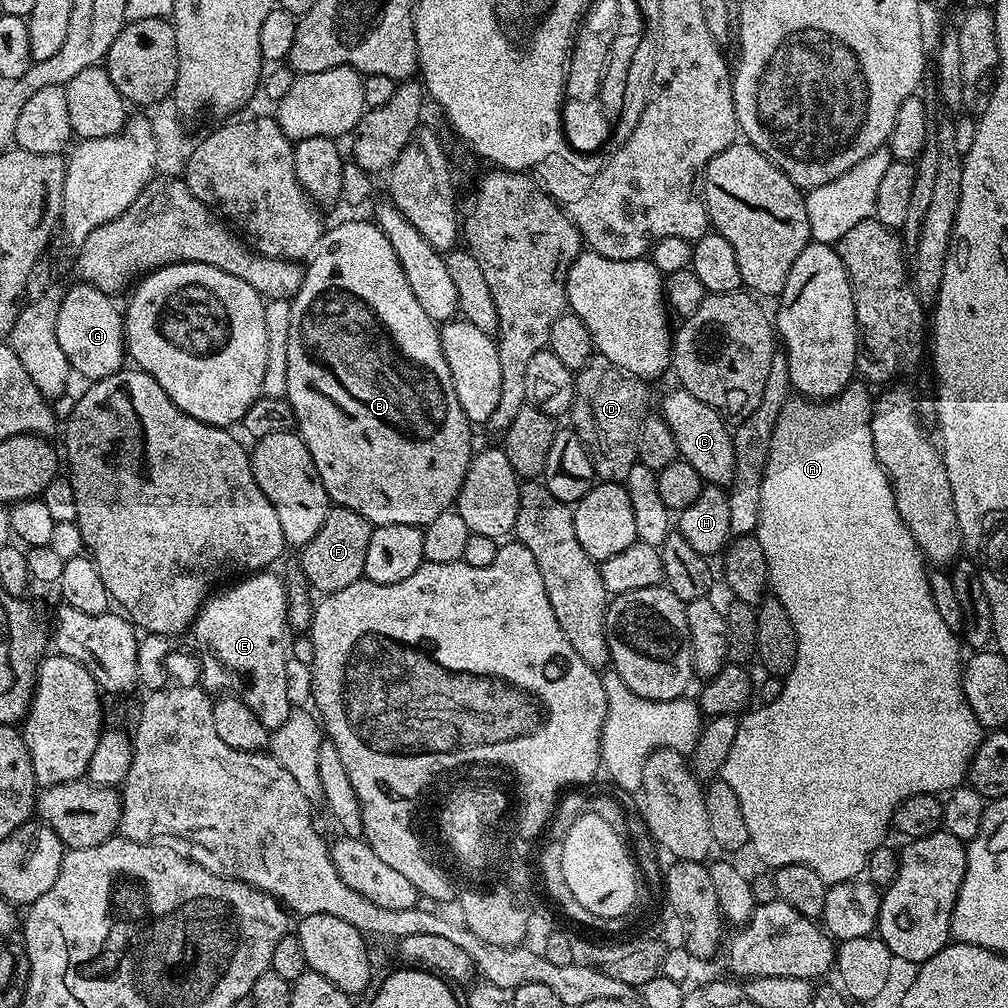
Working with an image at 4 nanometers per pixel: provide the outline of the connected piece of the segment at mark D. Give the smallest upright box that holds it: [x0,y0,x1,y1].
[570,354,649,484]

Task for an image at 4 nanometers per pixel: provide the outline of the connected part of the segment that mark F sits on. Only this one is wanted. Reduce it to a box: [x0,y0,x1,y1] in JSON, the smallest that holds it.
[298,507,373,594]

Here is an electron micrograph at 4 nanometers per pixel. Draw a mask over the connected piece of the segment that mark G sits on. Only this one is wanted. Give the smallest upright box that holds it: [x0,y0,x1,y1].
[57,284,125,382]

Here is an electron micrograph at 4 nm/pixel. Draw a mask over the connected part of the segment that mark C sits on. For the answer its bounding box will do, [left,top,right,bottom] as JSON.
[658,387,735,485]

